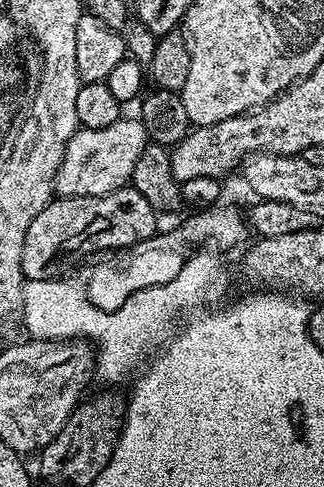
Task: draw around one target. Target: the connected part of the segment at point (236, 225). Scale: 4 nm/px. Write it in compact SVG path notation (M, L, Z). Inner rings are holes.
M205 207L197 216L190 217L181 228L176 228L173 232L161 231L134 246L121 248L107 258L97 259L100 261L93 266L92 273L86 276L90 302L98 306L98 310L113 312L122 306L122 302L126 302L126 298L130 298L130 294L138 290L162 286L178 278L178 270L182 270L184 261L188 259L193 246L215 246L220 249L232 248L240 243L243 245L244 235L249 235L250 232L245 213L239 212L236 208L220 207ZM212 244L217 244L217 246Z

